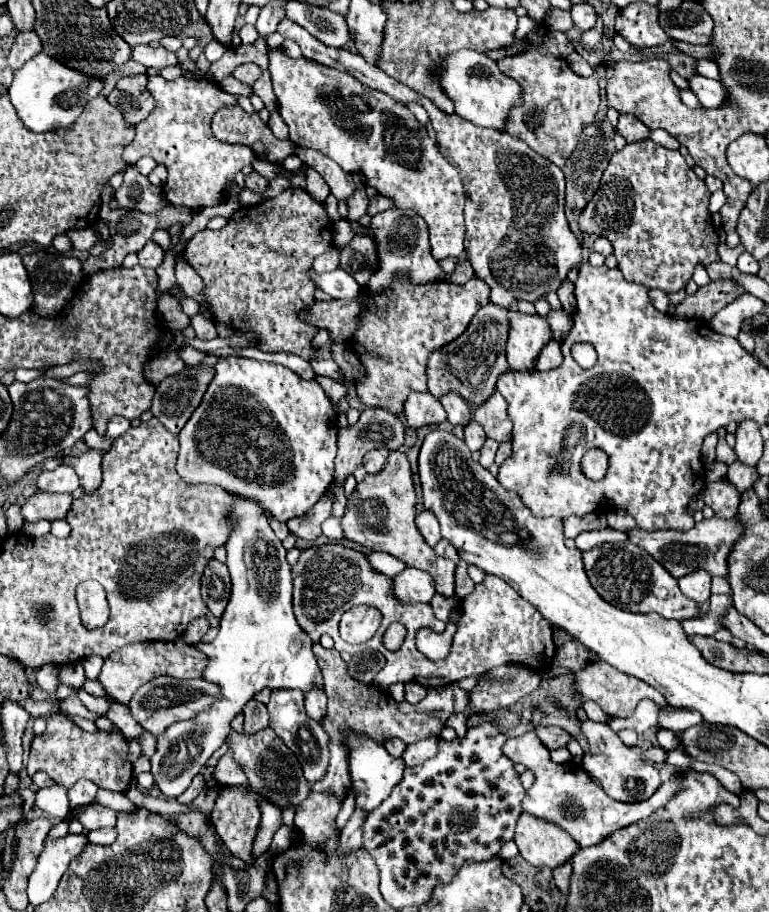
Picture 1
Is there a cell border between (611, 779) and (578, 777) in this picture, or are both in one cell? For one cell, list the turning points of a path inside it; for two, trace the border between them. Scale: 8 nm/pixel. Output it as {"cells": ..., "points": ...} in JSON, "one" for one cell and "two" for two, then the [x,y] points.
{"cells":"two","points":[[581,764],[584,770],[600,783],[603,791],[611,799],[623,803],[642,802],[642,800],[645,800]]}

